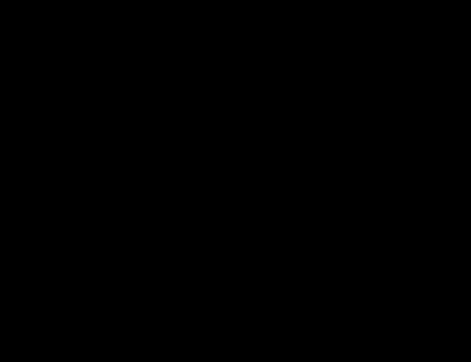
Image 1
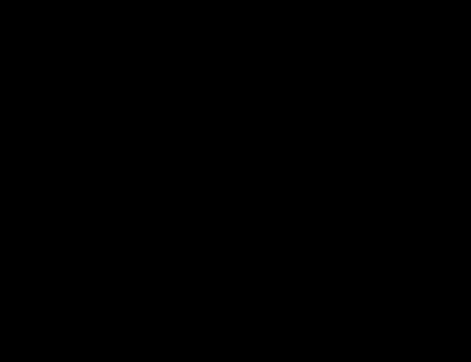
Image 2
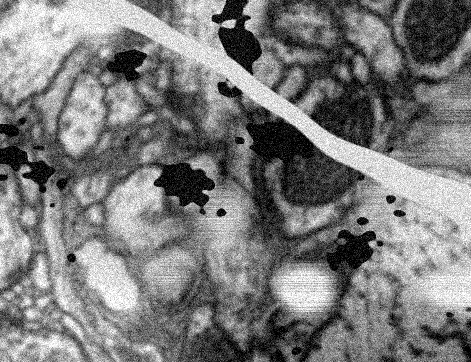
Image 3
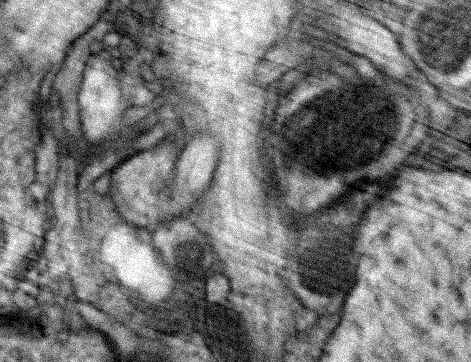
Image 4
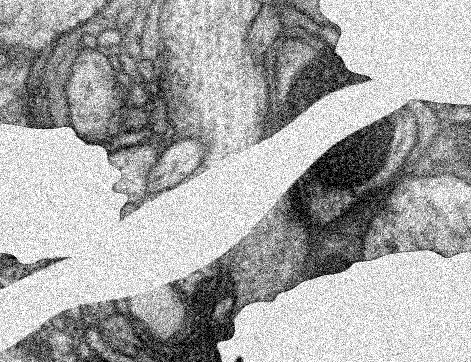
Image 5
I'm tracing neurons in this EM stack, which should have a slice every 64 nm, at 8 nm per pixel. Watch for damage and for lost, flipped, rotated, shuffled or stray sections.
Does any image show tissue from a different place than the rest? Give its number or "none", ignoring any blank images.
none

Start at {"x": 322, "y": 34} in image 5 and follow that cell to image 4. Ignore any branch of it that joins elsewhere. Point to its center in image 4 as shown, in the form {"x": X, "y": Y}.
{"x": 365, "y": 67}

